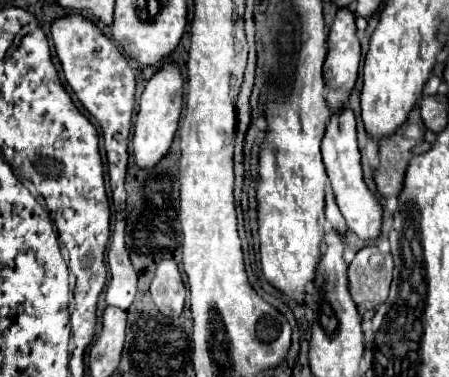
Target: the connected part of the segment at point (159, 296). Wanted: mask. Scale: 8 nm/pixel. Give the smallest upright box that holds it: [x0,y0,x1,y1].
[151,260,185,318]

